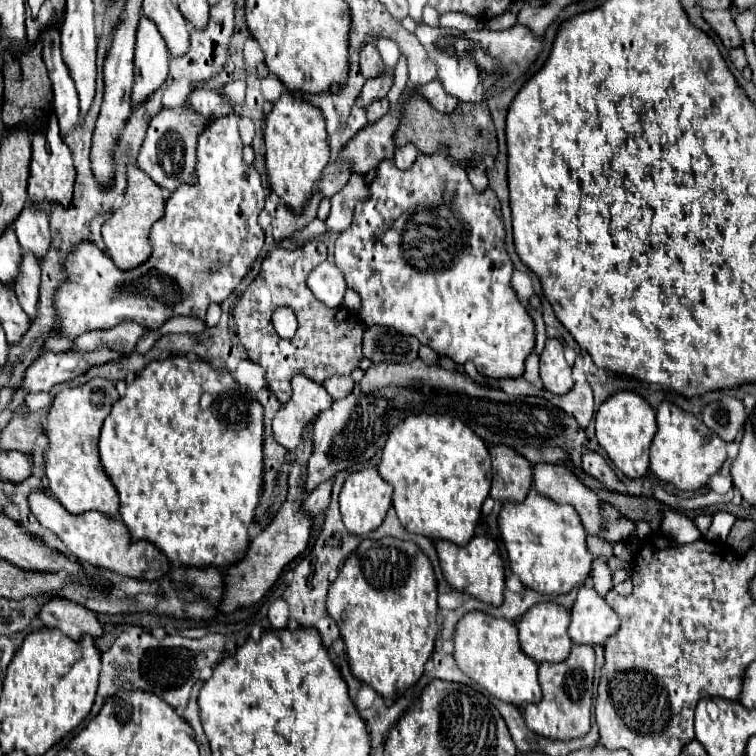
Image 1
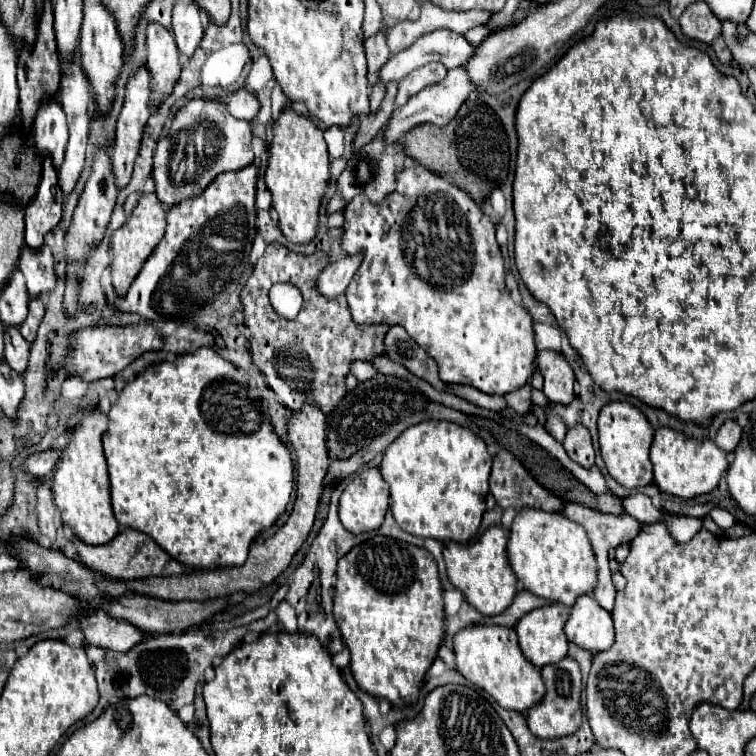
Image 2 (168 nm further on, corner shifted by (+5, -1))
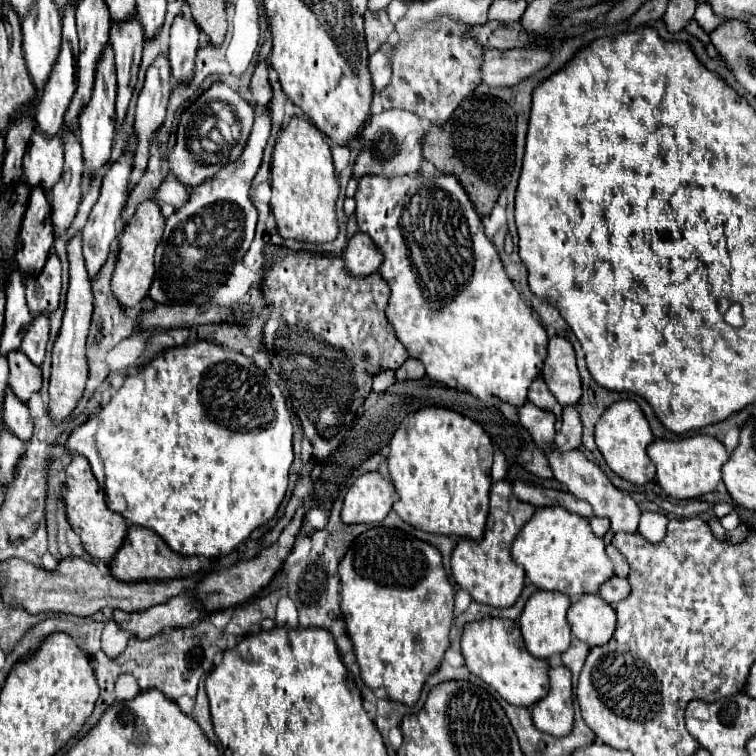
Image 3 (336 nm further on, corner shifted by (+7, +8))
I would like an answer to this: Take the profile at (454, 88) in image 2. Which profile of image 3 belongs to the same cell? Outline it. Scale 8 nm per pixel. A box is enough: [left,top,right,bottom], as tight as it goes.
[480,49,550,87]

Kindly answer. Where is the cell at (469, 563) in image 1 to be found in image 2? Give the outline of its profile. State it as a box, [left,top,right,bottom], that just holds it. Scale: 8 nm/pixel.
[444,524,516,616]

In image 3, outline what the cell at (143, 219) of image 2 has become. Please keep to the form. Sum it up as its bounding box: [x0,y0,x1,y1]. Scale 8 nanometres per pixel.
[112,199,166,307]

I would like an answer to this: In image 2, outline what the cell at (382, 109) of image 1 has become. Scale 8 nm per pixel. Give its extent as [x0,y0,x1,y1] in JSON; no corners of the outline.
[370,82,384,112]

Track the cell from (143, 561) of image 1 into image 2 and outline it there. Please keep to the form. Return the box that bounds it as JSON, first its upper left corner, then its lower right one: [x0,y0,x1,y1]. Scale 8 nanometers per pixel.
[74,528,184,580]

